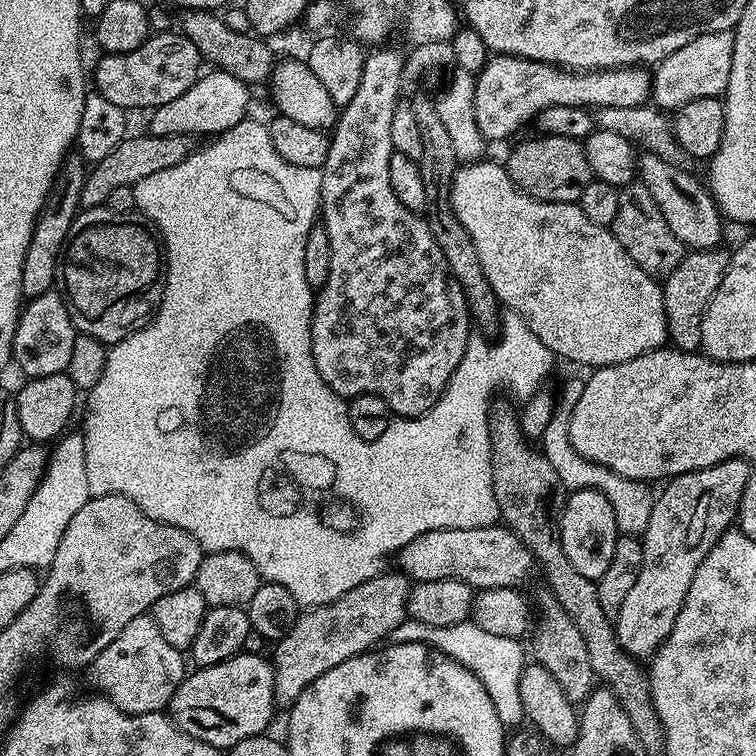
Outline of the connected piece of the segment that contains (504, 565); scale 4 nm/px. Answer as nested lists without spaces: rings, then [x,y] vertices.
[[[499,523],[485,528],[470,530],[430,530],[414,542],[402,546],[398,553],[399,571],[409,581],[434,582],[442,578],[454,578],[458,582],[466,582],[474,590],[485,588],[519,589],[520,583],[534,572],[534,561],[530,550],[512,532],[511,528]]]

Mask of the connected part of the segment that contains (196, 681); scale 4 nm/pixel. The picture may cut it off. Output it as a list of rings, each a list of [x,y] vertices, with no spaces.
[[[241,651],[226,662],[214,666],[196,668],[185,675],[174,698],[166,709],[186,734],[206,742],[210,746],[227,750],[246,738],[263,736],[272,724],[272,715],[278,711],[274,694],[274,674],[271,659],[267,655],[255,656]]]

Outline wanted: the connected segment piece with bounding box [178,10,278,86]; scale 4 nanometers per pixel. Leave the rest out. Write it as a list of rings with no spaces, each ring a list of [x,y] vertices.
[[[188,10],[184,16],[178,20],[179,31],[184,33],[190,42],[200,51],[201,57],[208,60],[213,69],[234,74],[242,83],[255,86],[269,79],[274,65],[277,63],[278,56],[272,53],[272,48],[267,39],[255,34],[237,34],[235,30],[230,30],[226,26],[223,15],[217,14],[212,10]]]

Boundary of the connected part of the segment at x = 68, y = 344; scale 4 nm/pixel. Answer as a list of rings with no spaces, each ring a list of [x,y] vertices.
[[[53,290],[41,296],[31,297],[23,305],[20,321],[16,324],[16,333],[12,343],[12,360],[25,373],[25,377],[46,376],[65,371],[70,362],[71,350],[78,335],[76,327],[64,304],[64,297]]]

